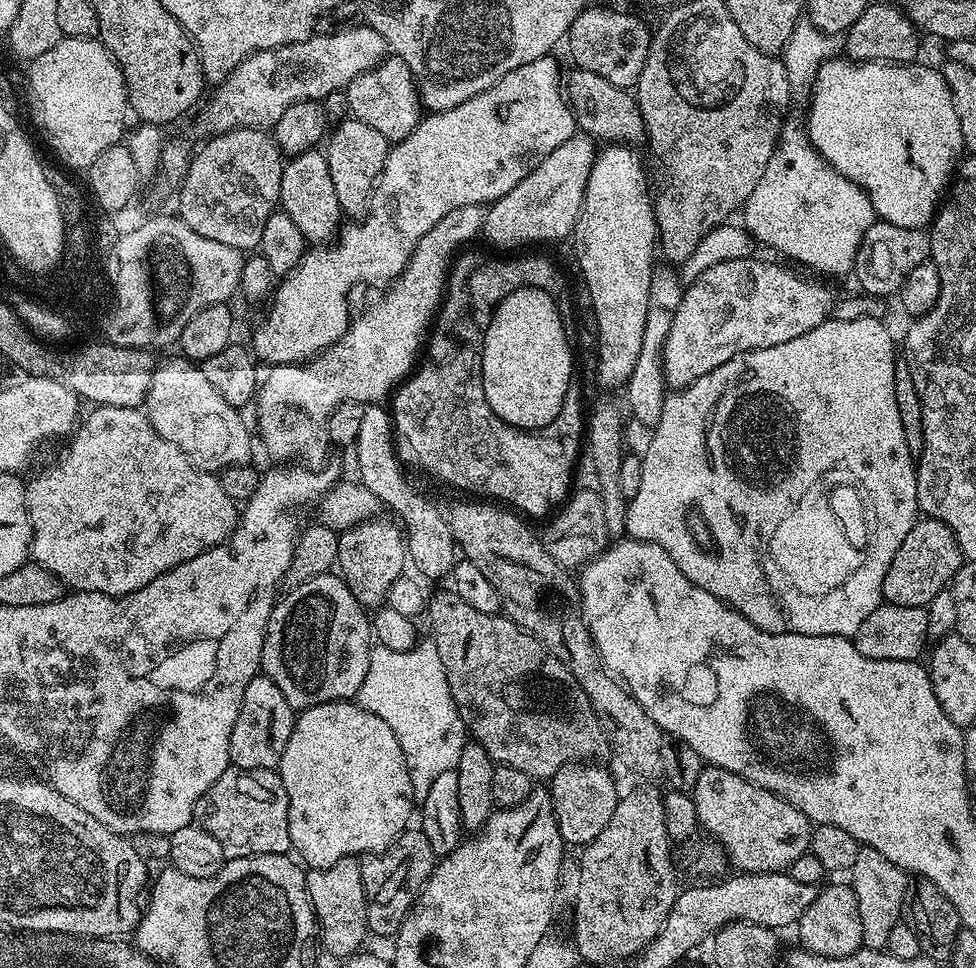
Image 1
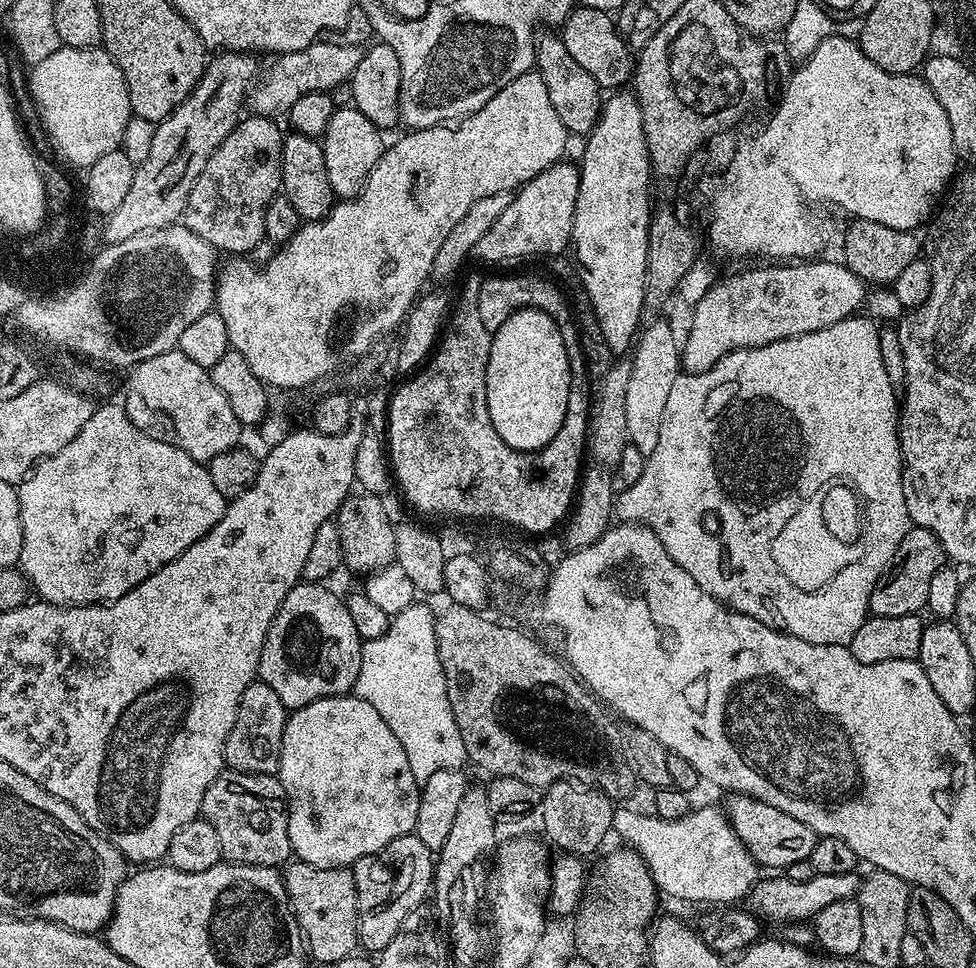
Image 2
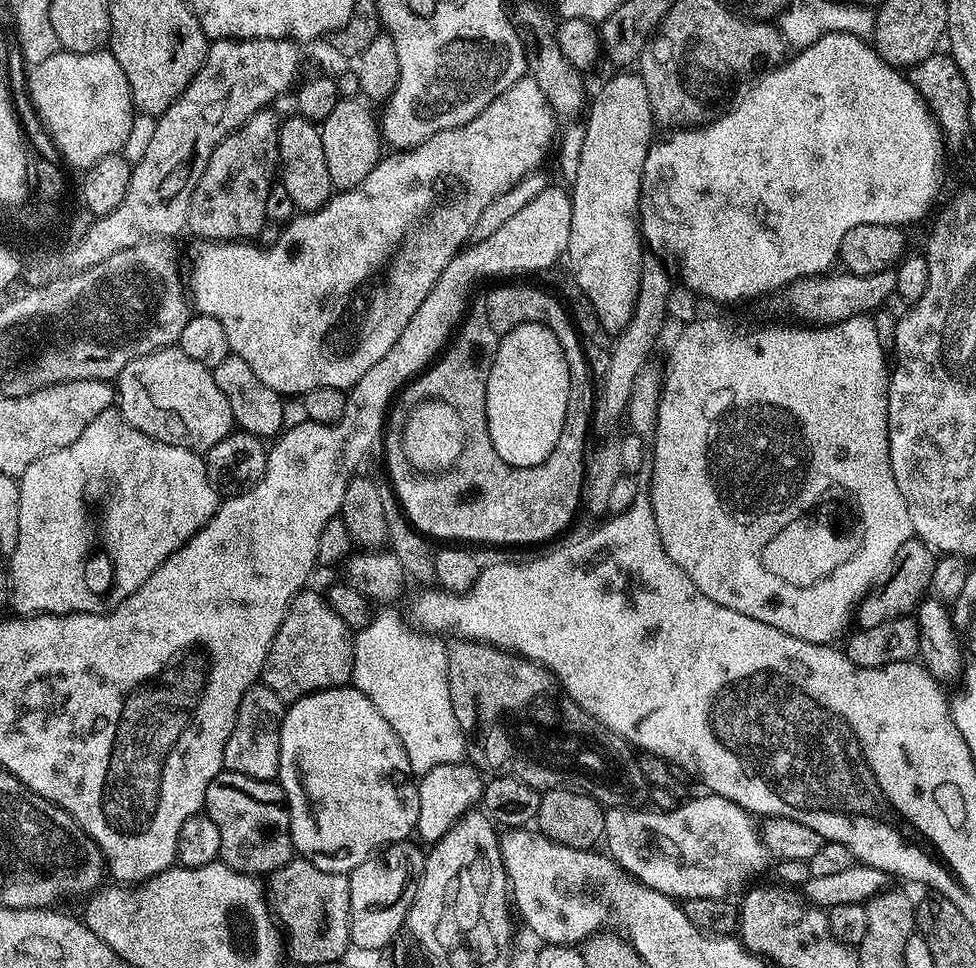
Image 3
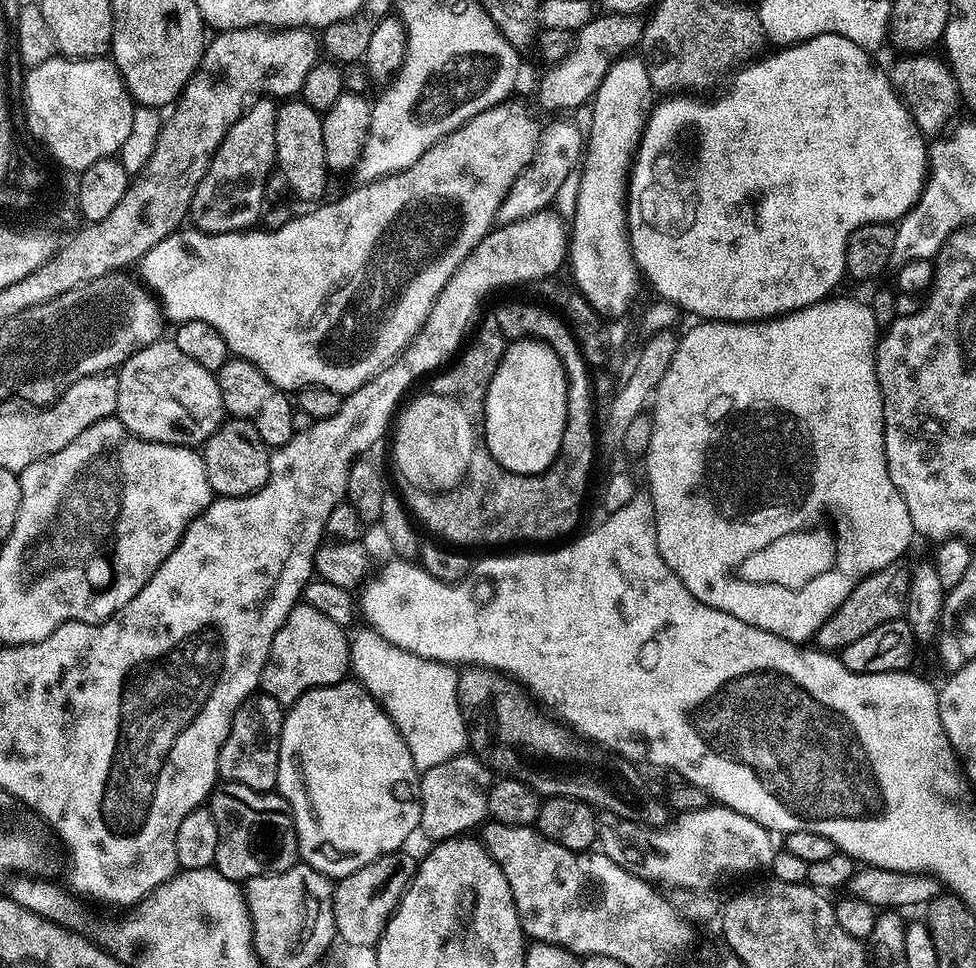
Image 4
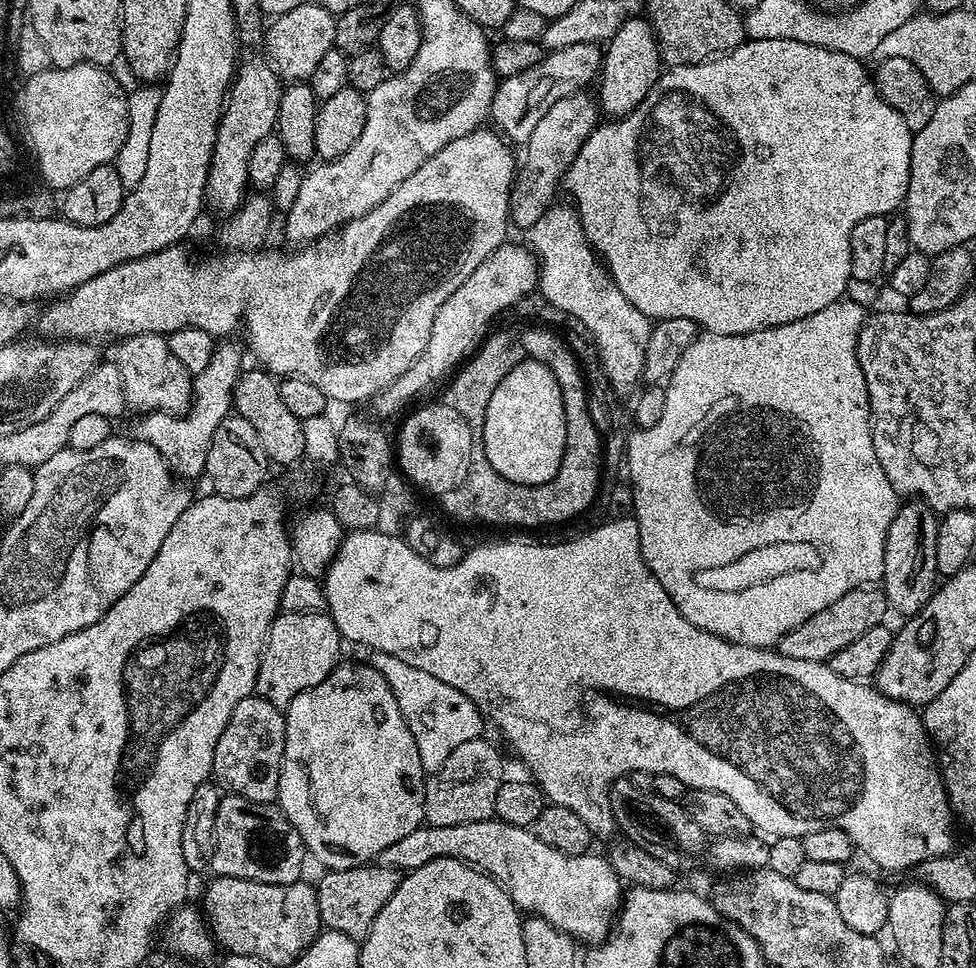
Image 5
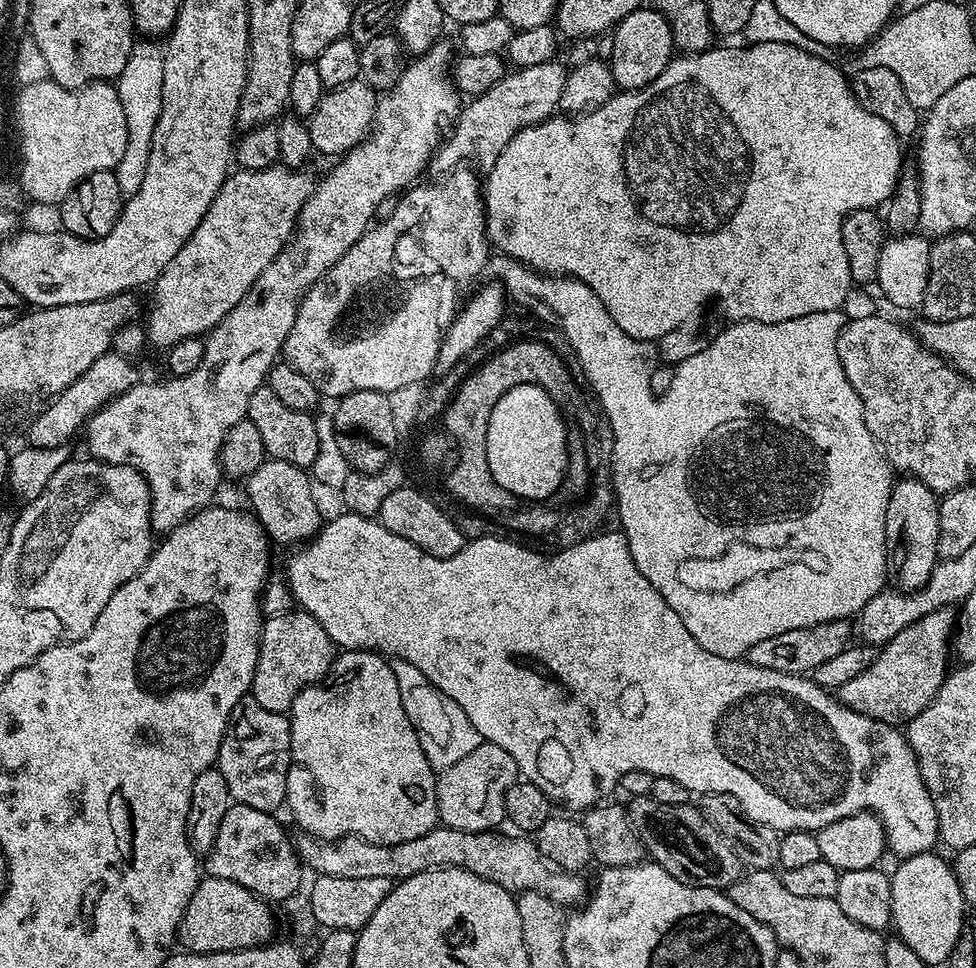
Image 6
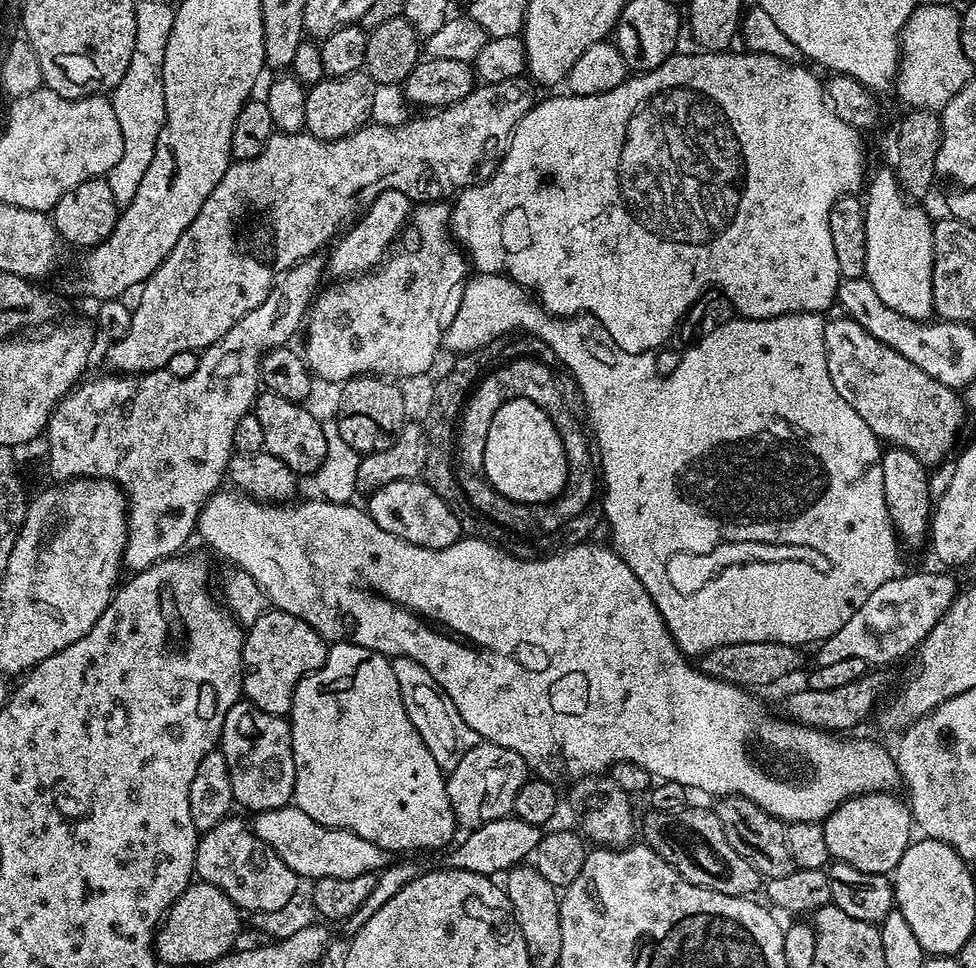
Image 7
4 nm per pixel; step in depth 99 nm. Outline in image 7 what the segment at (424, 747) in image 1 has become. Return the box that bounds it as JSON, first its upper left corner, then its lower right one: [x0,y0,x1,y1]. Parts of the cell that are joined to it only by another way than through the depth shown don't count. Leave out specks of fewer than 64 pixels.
[391,656,478,774]

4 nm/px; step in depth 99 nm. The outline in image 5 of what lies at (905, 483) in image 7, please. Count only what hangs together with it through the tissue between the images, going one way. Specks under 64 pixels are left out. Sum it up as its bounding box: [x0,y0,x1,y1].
[882,498,938,618]

